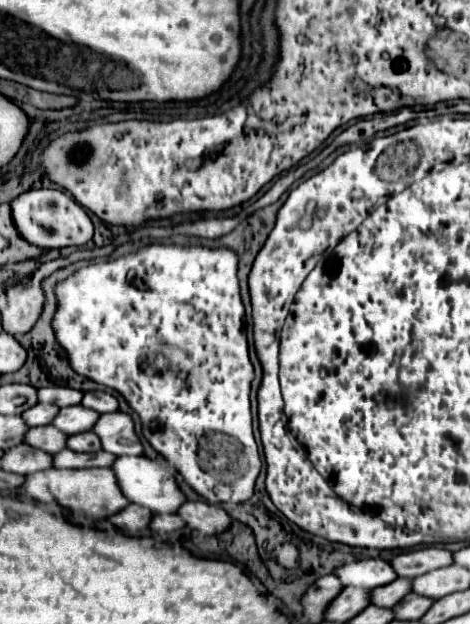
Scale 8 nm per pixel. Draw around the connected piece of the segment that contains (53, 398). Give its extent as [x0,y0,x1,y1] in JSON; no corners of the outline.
[47,388,83,406]

